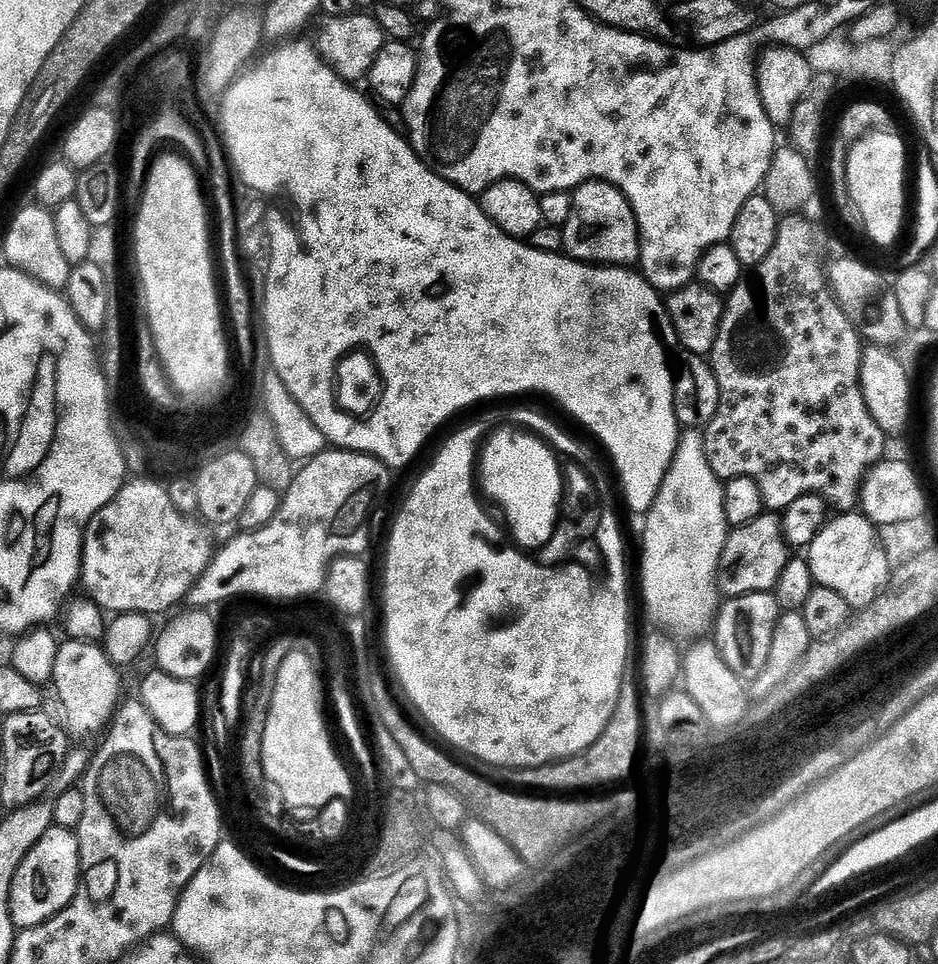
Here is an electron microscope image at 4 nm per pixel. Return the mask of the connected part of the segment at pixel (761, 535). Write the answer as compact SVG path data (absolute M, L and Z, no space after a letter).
M762 514L754 522L729 531L724 552L720 555L719 591L728 598L750 592L772 592L789 559L790 548L784 538L781 517Z

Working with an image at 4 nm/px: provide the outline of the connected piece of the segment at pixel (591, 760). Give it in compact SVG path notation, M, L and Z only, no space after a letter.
M604 732L598 742L569 760L555 760L554 763L543 764L540 768L497 768L494 775L504 786L525 784L528 788L545 788L548 792L576 792L579 788L600 788L603 784L616 784L631 774L632 767L638 764L635 749L637 746L628 746L628 742L620 742L618 738L608 738Z

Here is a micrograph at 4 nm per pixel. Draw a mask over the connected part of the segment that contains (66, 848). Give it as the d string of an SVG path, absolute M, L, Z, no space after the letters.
M49 826L46 834L22 858L12 879L8 895L8 912L17 929L33 928L57 916L73 898L80 887L80 847L71 828Z

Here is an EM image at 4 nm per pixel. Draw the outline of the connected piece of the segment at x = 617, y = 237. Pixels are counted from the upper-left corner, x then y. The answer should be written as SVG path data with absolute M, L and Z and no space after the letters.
M590 180L572 192L570 222L563 226L564 252L574 260L597 266L628 268L640 259L640 231L630 202L605 180Z

